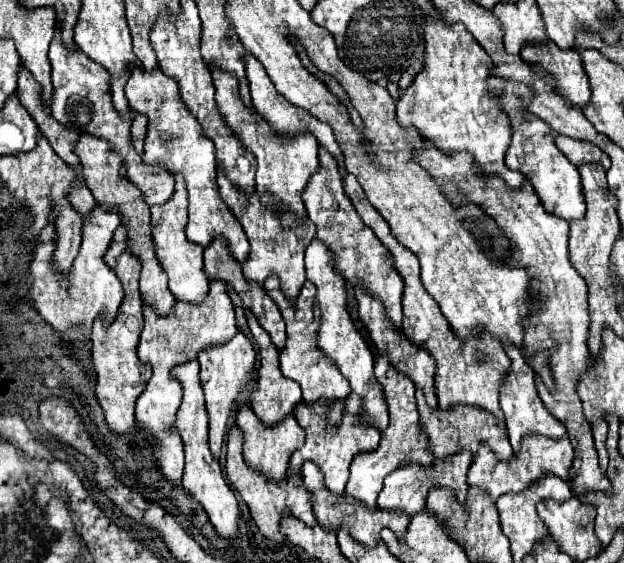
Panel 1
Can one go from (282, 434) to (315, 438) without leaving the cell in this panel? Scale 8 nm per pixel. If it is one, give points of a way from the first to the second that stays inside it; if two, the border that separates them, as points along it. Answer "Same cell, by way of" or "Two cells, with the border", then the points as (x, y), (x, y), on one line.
Two cells, with the border (288, 474), (288, 464), (292, 454), (299, 450), (305, 442), (304, 429), (298, 424), (293, 415)

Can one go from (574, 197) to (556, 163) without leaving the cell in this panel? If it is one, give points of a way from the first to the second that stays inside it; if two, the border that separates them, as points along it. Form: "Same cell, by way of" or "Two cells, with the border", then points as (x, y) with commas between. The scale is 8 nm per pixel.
Same cell, by way of (570, 182)

